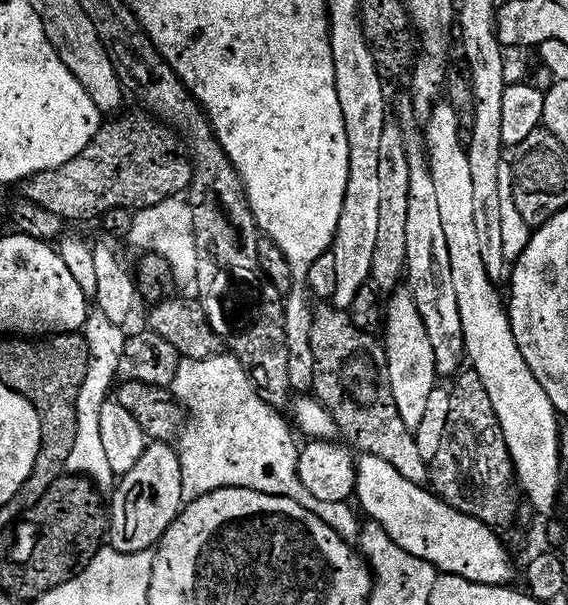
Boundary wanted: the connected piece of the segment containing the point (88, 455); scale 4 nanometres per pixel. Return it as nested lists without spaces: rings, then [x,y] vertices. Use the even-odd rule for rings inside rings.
[[[97,309],[87,316],[82,334],[89,349],[88,375],[84,379],[84,387],[80,387],[76,443],[72,446],[72,455],[68,455],[66,473],[88,477],[98,486],[99,490],[110,491],[115,488],[116,475],[108,463],[106,452],[104,452],[104,442],[100,439],[100,407],[104,407],[104,403],[115,388],[118,359],[125,347],[128,335],[123,326],[115,325]]]

